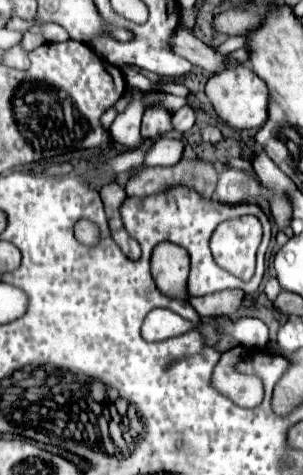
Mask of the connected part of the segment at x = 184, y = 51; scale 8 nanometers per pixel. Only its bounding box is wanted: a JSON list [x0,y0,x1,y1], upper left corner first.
[170,28,236,74]

